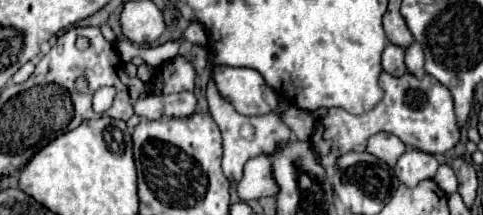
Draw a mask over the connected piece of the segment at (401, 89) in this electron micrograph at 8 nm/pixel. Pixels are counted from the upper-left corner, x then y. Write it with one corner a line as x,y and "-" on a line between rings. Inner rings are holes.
382,72
380,88
384,90
384,98
374,110
354,116
342,108
330,108
328,114
320,120
318,128
310,136
310,144
316,152
316,160
324,166
326,172
332,170
336,160
346,152
364,152
366,140
378,132
390,132
406,146
426,154
442,154
460,142
460,126
456,122
452,94
434,76
424,74
424,78
416,78
412,72
402,76

